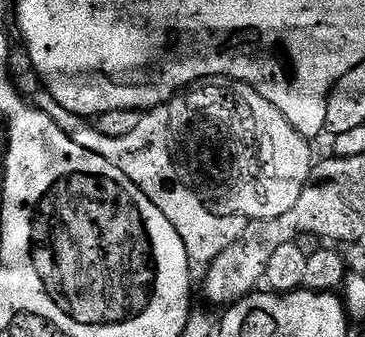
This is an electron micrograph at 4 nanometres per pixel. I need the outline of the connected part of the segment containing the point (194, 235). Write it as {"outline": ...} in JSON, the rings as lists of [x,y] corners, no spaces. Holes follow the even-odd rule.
{"outline":[[[231,79],[202,82],[192,89],[177,92],[167,102],[144,112],[141,119],[143,120],[143,151],[137,151],[137,182],[134,184],[143,193],[143,197],[147,197],[151,205],[155,205],[155,209],[159,209],[159,213],[163,213],[163,217],[167,217],[167,221],[175,225],[175,233],[179,233],[179,237],[183,239],[183,245],[194,264],[212,263],[215,257],[219,257],[219,253],[223,253],[223,249],[227,249],[227,245],[231,245],[231,239],[227,239],[227,227],[221,225],[221,217],[242,215],[247,221],[280,217],[283,213],[287,213],[287,209],[295,206],[295,201],[299,201],[299,193],[303,193],[303,189],[308,185],[315,166],[313,151],[309,148],[312,147],[310,140],[302,137],[293,128],[291,121],[287,121],[287,117],[283,117],[283,113],[279,113],[279,109],[271,105],[271,101],[267,101],[257,90],[246,83],[235,83]],[[212,175],[214,181],[217,182],[217,187],[209,188],[209,183],[205,179],[211,178]]]}

